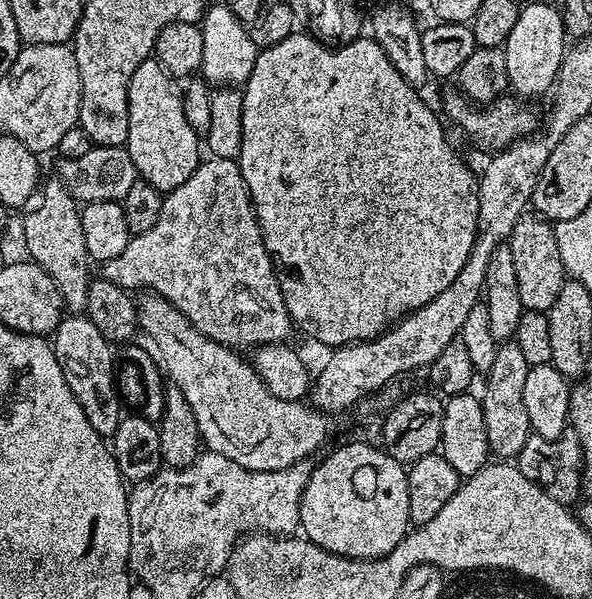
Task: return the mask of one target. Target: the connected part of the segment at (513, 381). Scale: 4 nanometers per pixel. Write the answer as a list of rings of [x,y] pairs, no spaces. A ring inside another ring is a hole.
[[[501,342],[497,346],[495,362],[483,376],[485,393],[480,393],[479,399],[483,406],[483,422],[487,426],[489,451],[494,457],[505,462],[519,456],[524,443],[531,435],[527,409],[523,403],[523,385],[529,367],[531,365],[527,358],[523,358],[523,350],[519,350],[516,342]]]

